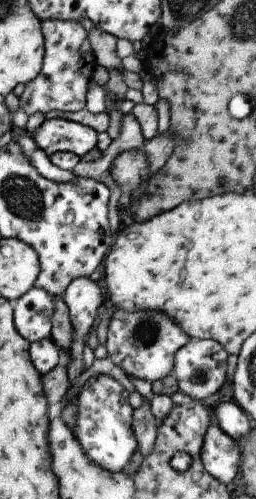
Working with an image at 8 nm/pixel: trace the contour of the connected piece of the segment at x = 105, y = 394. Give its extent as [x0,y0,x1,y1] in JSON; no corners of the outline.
[75,375,138,473]

